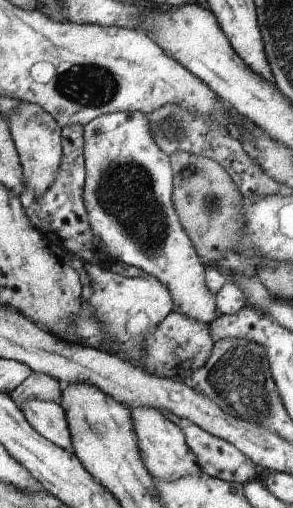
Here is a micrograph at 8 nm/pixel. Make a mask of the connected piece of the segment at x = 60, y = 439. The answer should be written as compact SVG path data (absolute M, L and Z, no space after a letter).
M28 398L19 407L31 425L49 439L49 442L54 442L57 446L64 447L66 451L73 452L68 419L64 407L59 402Z

